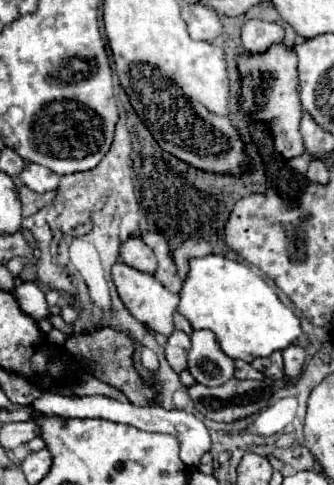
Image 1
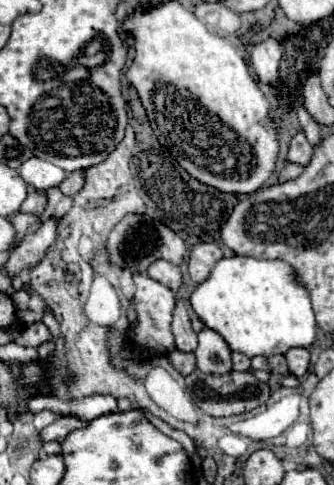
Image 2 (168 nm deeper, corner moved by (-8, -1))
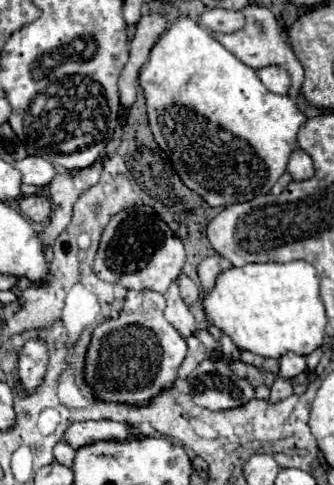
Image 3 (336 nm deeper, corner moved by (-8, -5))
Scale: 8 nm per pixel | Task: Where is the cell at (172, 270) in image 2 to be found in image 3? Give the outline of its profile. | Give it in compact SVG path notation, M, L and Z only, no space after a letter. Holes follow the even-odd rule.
M184 273L178 275L176 283L180 287L180 295L182 295L186 305L192 305L192 303L196 303L200 299L200 291L198 291L198 287L194 285L194 281L188 275L184 275Z

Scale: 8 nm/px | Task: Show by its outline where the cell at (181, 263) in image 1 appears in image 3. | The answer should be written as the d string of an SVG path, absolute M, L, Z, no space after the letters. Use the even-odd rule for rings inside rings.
M212 255L212 257L206 257L200 261L198 265L198 277L200 277L200 283L204 287L204 291L210 291L214 287L214 281L216 281L216 275L222 271L222 269L228 269L232 267L228 259L224 259L222 255Z

